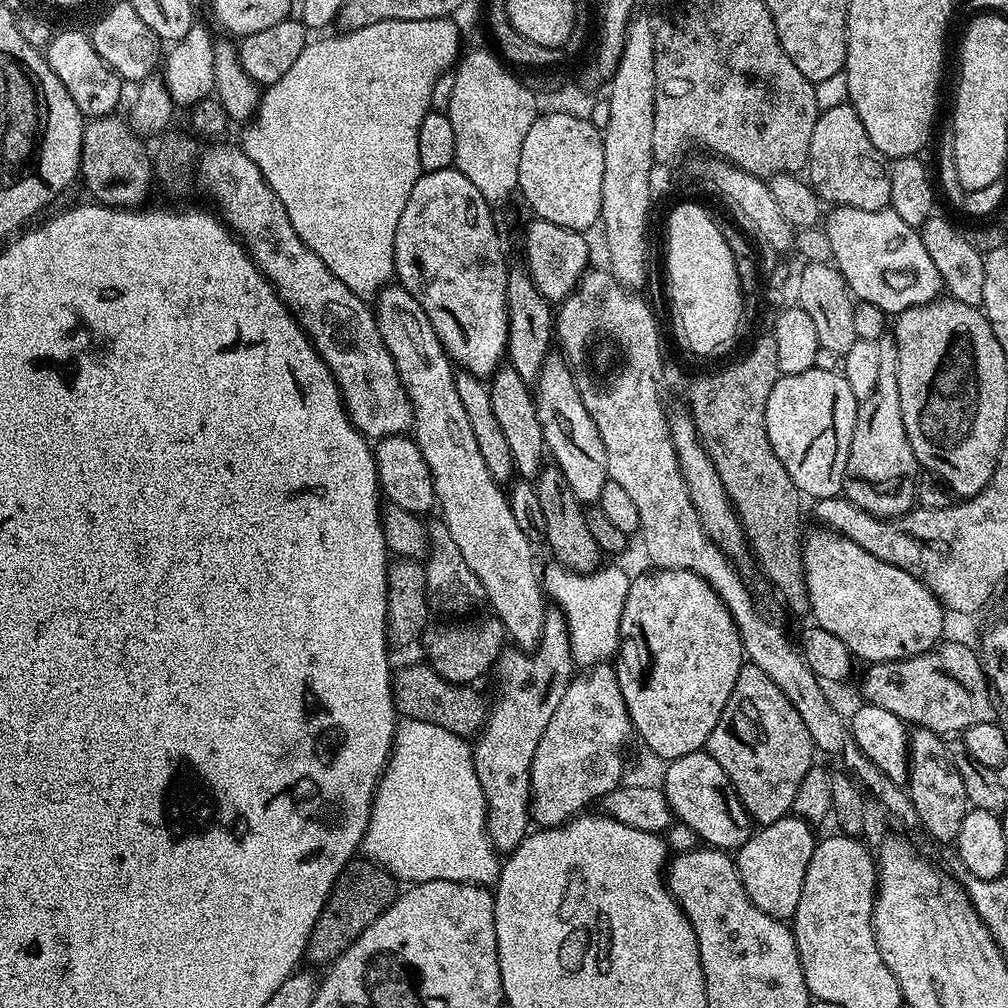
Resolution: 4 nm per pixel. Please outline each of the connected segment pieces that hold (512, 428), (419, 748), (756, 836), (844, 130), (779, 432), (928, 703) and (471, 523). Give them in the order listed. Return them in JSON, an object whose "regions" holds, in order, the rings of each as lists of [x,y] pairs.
{"regions":[[[[506,364],[494,372],[489,381],[489,392],[493,403],[494,414],[497,415],[498,426],[510,445],[510,452],[514,455],[517,475],[524,480],[535,481],[546,460],[544,435],[541,423],[538,422],[535,395],[529,383],[520,378],[518,372],[511,365]]],[[[401,719],[396,725],[396,737],[392,743],[392,755],[388,758],[388,764],[384,767],[384,774],[380,778],[380,784],[376,787],[376,795],[372,797],[372,813],[370,822],[366,826],[362,852],[367,859],[375,864],[380,864],[390,875],[395,876],[397,881],[405,885],[421,884],[422,882],[459,882],[459,884],[478,884],[481,886],[495,885],[500,876],[502,867],[501,853],[497,852],[491,836],[488,835],[488,803],[486,794],[482,794],[482,782],[478,782],[478,770],[474,766],[472,757],[473,745],[467,739],[442,726],[434,726],[434,722],[425,720]]],[[[789,814],[778,822],[765,824],[753,831],[751,838],[735,853],[736,869],[750,902],[776,920],[791,921],[792,915],[798,910],[806,866],[810,866],[810,858],[818,843],[818,836],[812,830],[813,825],[807,820]]],[[[845,102],[821,111],[818,122],[814,122],[814,134],[810,138],[806,179],[825,205],[854,210],[882,210],[889,207],[889,167],[889,161],[876,149],[874,142],[870,142],[870,134],[866,134],[866,126],[862,126],[862,118],[858,118],[851,104]]],[[[823,366],[811,368],[802,374],[782,374],[778,382],[774,382],[774,390],[770,390],[770,399],[766,402],[766,434],[770,438],[774,454],[778,454],[794,486],[805,497],[812,496],[811,499],[817,501],[843,493],[857,407],[854,390],[850,390],[844,375],[839,371],[827,372]]],[[[952,640],[941,642],[928,652],[910,654],[905,660],[882,660],[867,665],[864,677],[860,680],[860,692],[863,699],[874,706],[882,706],[882,710],[890,710],[905,725],[925,728],[931,732],[962,734],[970,726],[978,726],[982,722],[993,722],[997,719],[998,704],[984,672],[984,665],[975,647],[967,648],[964,644]]],[[[389,286],[382,289],[374,300],[374,315],[378,330],[382,334],[382,342],[386,342],[386,350],[390,350],[390,356],[394,358],[400,381],[412,403],[414,439],[422,450],[422,458],[426,458],[426,464],[430,466],[430,474],[434,478],[438,512],[444,515],[442,524],[448,528],[450,538],[454,540],[454,545],[458,546],[459,553],[470,566],[470,570],[474,570],[474,574],[485,587],[487,603],[492,604],[491,611],[504,624],[507,639],[516,643],[513,645],[517,649],[535,649],[544,637],[546,593],[538,575],[538,568],[536,572],[536,560],[532,557],[534,545],[526,538],[526,534],[522,534],[508,505],[505,489],[500,489],[503,488],[501,481],[492,477],[481,451],[478,450],[478,438],[474,438],[470,418],[466,415],[466,406],[462,406],[458,398],[453,361],[442,346],[434,326],[430,326],[426,310],[418,306],[418,302],[405,288]]]]}

